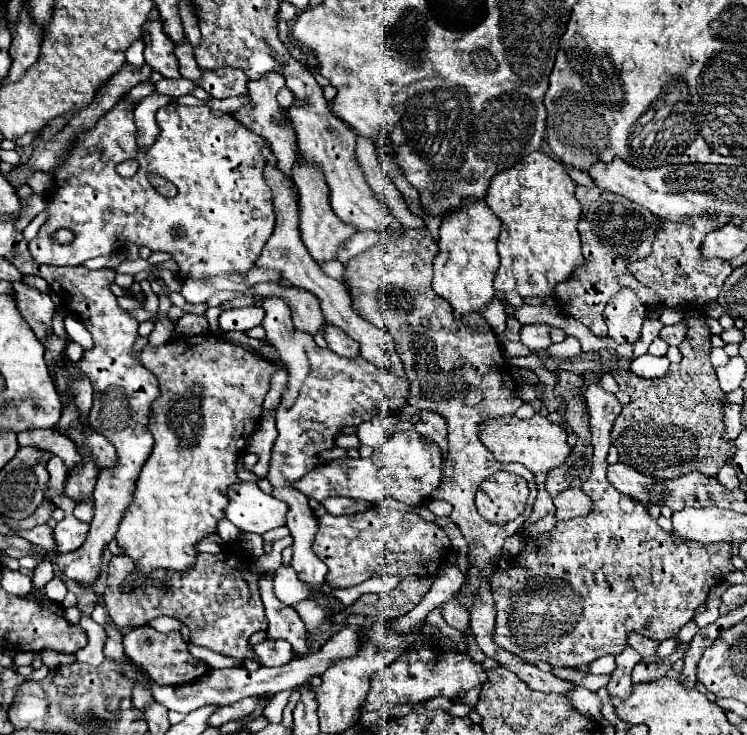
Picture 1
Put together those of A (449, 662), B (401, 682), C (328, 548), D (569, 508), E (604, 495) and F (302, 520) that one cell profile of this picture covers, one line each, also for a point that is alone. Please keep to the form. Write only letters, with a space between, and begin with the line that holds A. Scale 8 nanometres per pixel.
A B
C
D
E
F

